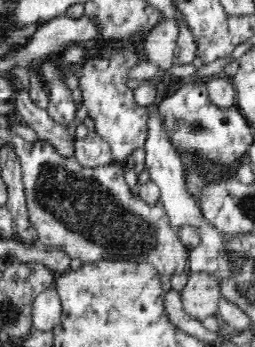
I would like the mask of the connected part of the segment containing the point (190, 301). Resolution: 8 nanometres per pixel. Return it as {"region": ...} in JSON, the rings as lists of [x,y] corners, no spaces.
{"region":[[[186,273],[186,276],[188,280],[180,294],[187,315],[200,322],[211,315],[217,316],[220,283],[209,274]]]}

